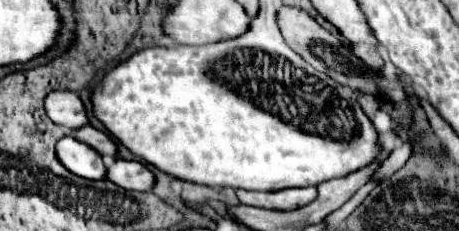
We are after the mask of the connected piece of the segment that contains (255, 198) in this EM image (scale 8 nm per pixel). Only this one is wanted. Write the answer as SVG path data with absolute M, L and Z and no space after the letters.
M302 187L302 189L282 189L282 191L246 191L236 189L240 203L262 207L262 209L276 209L276 211L292 211L304 207L316 199L316 187Z

